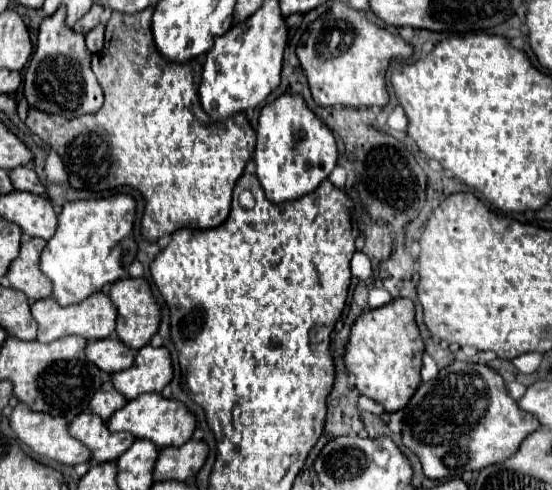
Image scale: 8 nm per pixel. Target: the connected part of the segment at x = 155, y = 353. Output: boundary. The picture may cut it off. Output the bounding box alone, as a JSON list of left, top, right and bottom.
[113,345,173,401]

